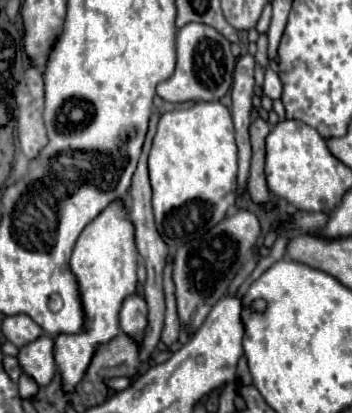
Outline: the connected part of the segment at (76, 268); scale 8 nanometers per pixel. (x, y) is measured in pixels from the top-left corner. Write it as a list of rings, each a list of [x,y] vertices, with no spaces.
[[[111,204],[105,208],[91,224],[81,232],[73,256],[71,270],[79,284],[81,304],[85,312],[83,330],[77,334],[55,336],[55,364],[61,374],[63,392],[75,392],[77,384],[85,378],[87,366],[91,364],[95,352],[101,344],[107,344],[119,336],[119,310],[125,296],[135,292],[137,286],[137,248],[133,240],[133,226],[127,218],[129,210],[121,204]]]

